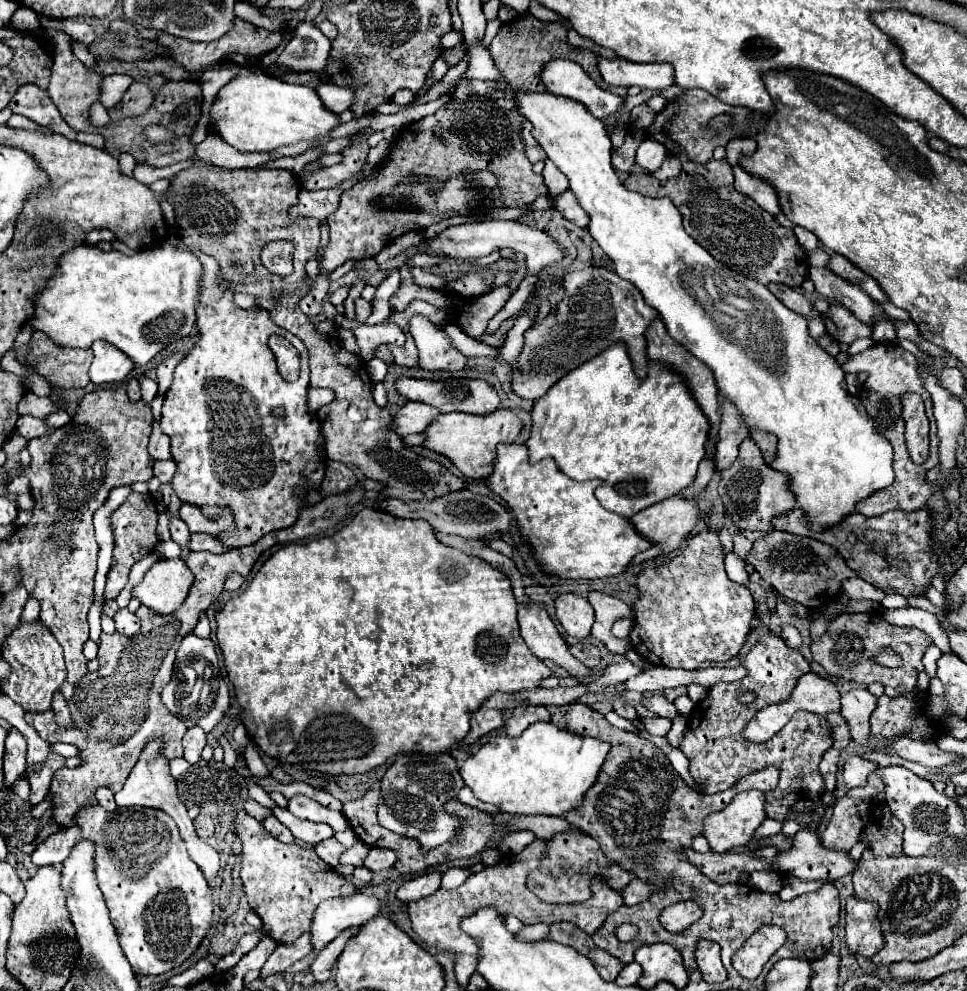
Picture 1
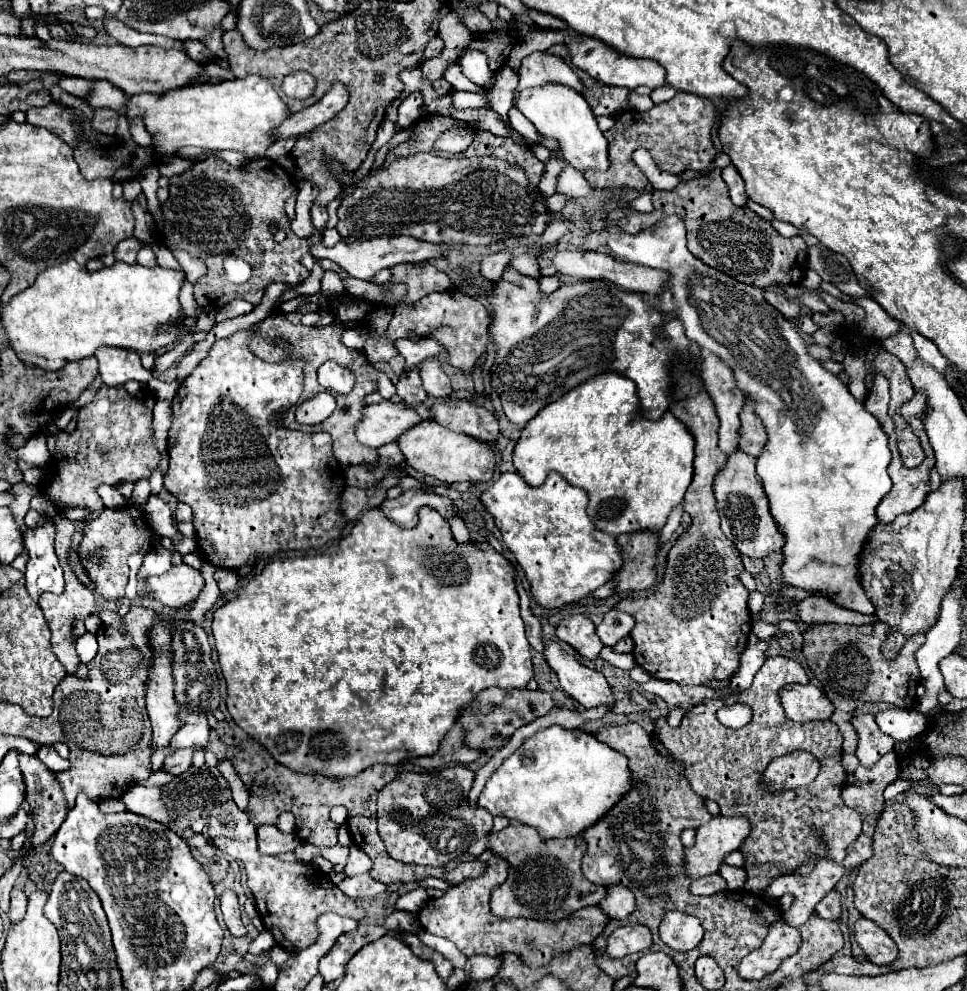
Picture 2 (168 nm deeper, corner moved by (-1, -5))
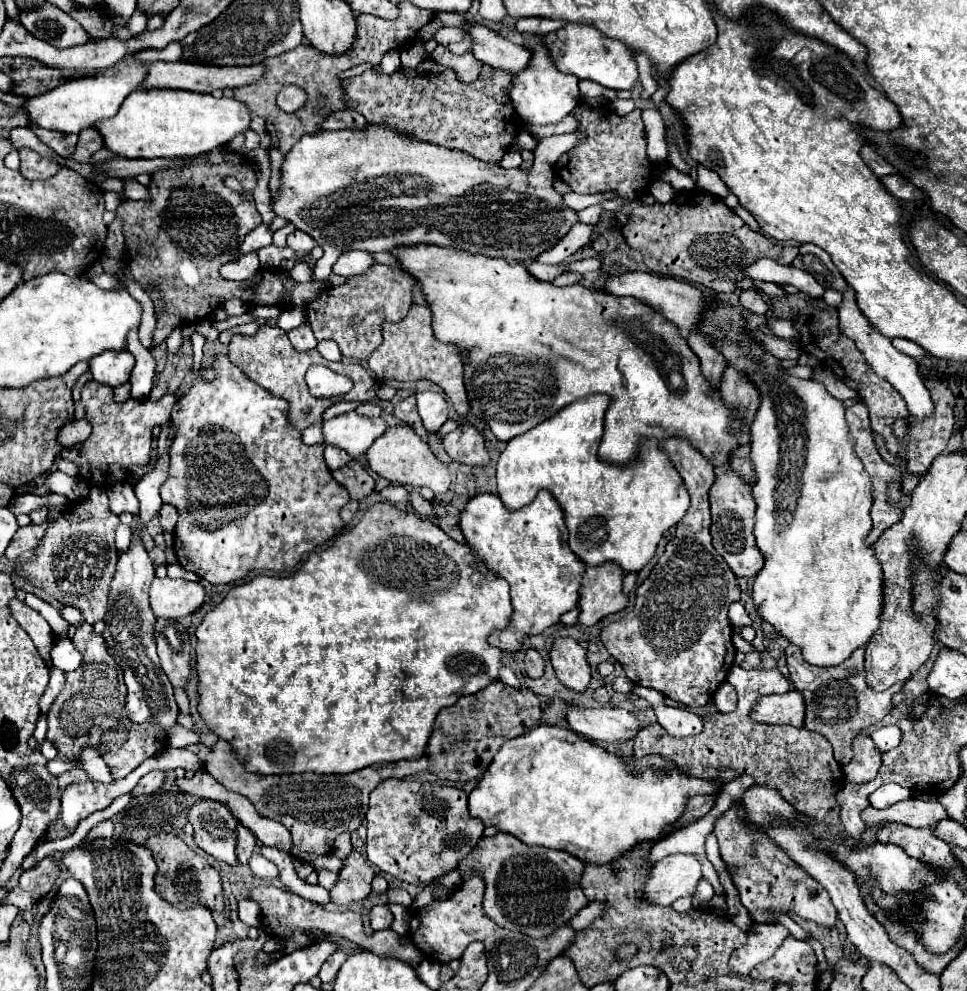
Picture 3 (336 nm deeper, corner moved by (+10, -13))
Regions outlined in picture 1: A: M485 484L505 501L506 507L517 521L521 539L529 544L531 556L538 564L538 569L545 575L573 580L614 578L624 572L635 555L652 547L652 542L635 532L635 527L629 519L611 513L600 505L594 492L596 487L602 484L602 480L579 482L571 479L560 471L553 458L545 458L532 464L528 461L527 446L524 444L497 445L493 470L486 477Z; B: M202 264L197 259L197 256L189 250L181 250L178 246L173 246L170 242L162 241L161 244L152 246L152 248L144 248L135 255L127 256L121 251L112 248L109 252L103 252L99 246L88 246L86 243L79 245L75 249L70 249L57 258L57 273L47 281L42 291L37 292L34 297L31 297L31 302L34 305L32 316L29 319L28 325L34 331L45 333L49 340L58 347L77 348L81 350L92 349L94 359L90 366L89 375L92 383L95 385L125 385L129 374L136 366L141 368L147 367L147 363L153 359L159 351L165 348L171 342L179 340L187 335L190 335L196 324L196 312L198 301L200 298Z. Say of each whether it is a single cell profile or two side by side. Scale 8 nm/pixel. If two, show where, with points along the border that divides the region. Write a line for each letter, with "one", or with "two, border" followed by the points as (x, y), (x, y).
A: one
B: two, border (91, 347), (97, 339), (107, 340), (127, 356), (135, 366)

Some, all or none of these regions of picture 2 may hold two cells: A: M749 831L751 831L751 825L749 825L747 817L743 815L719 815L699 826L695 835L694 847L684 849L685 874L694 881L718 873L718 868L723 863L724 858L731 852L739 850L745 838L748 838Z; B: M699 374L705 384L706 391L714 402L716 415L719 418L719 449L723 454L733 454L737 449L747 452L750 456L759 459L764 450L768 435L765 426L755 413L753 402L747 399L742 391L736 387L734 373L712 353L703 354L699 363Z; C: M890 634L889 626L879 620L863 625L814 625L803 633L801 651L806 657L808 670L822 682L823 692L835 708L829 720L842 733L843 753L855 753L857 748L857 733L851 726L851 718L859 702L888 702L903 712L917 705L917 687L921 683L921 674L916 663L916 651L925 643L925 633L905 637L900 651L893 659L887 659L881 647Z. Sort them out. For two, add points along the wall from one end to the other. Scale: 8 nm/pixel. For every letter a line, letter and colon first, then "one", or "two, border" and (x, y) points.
A: one
B: two, border (747, 399), (739, 412), (739, 448)
C: one

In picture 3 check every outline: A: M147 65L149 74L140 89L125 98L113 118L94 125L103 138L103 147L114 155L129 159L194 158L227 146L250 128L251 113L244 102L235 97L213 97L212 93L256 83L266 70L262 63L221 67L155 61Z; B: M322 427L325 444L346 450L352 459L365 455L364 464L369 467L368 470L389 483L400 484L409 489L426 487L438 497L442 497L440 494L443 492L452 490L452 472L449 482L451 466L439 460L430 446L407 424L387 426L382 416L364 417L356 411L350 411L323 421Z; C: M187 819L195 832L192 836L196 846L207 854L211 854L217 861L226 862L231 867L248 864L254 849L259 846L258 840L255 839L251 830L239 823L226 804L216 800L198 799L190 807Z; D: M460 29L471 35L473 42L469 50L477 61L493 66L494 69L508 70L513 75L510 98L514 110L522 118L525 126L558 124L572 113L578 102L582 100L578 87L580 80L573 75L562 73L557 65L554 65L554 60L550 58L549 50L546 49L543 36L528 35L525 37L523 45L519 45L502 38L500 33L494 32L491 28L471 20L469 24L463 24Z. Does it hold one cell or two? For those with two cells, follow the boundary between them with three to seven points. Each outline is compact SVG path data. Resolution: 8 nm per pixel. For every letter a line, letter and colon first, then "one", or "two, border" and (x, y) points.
A: two, border (140, 89), (174, 87), (211, 94)
B: two, border (388, 426), (367, 448), (365, 454)
C: two, border (238, 822), (235, 828), (234, 853), (239, 863)
D: two, border (522, 46), (529, 53), (529, 57), (527, 64), (514, 77)

